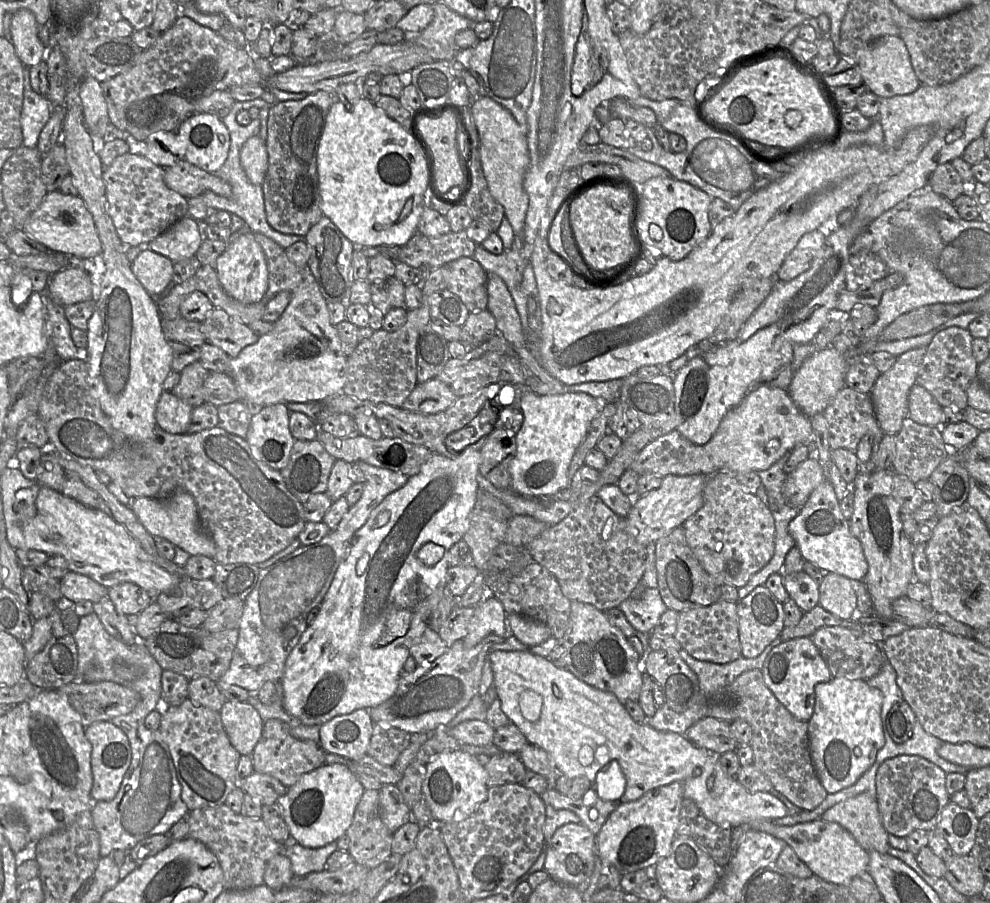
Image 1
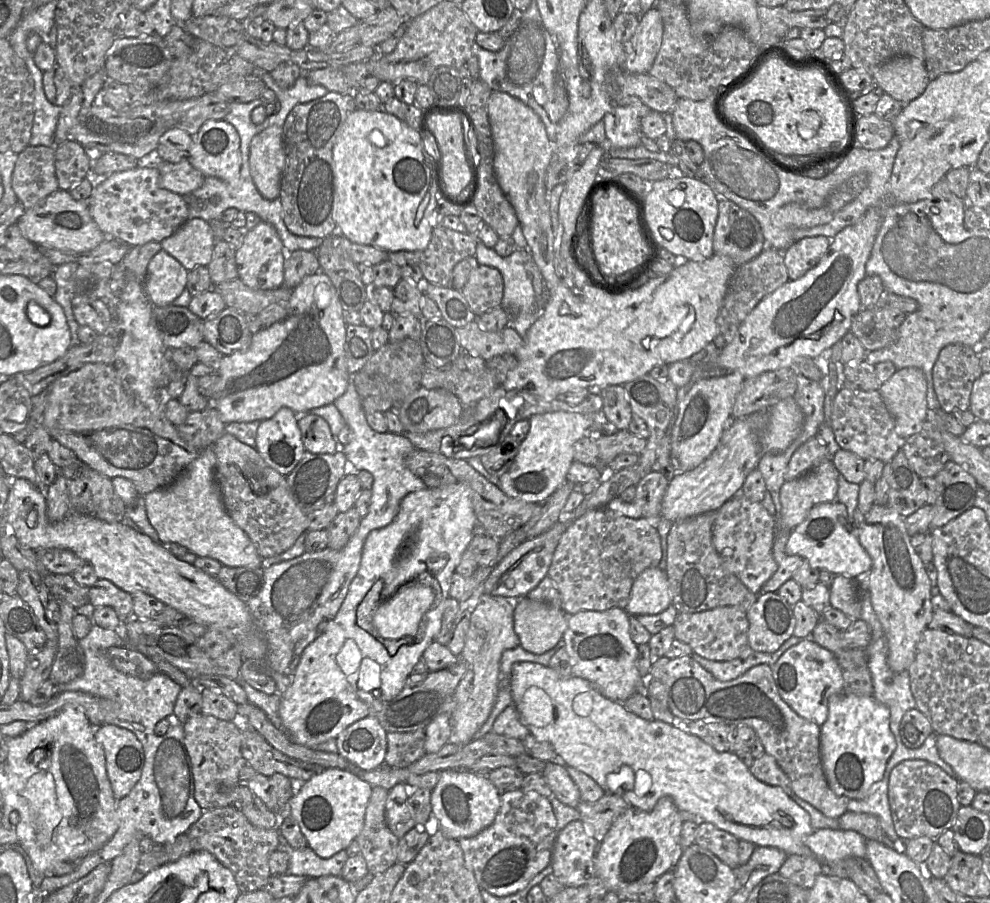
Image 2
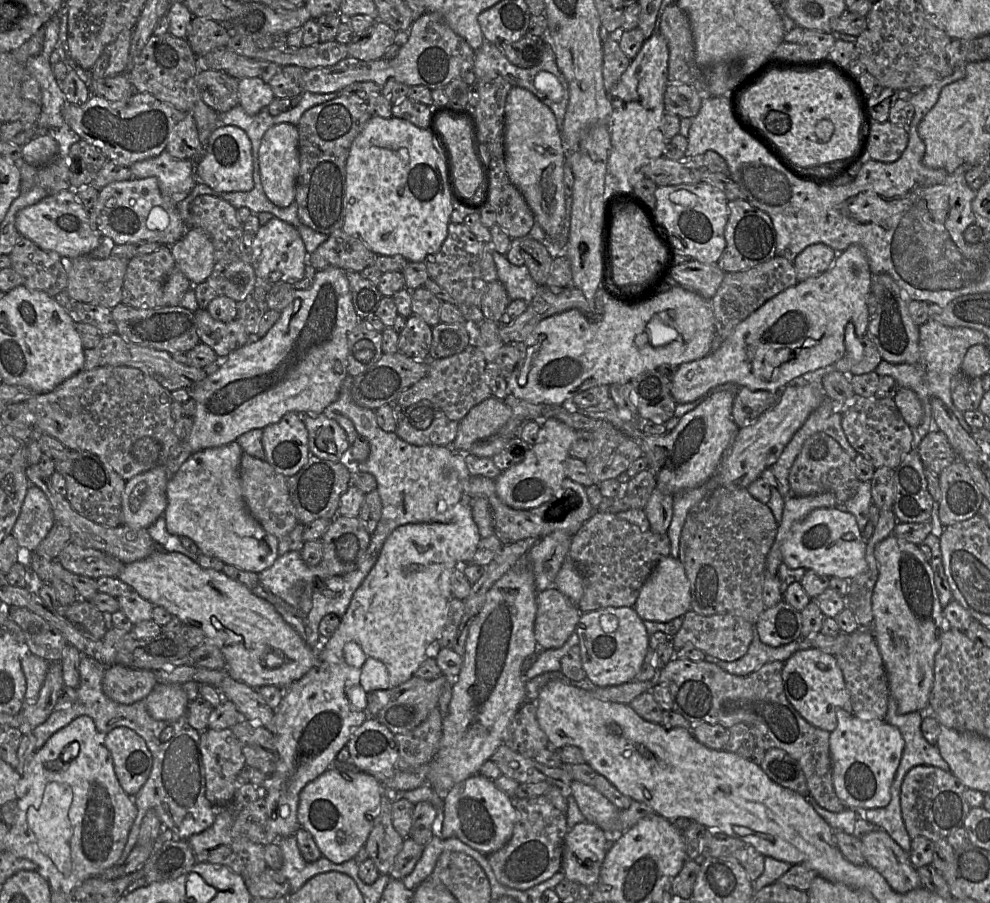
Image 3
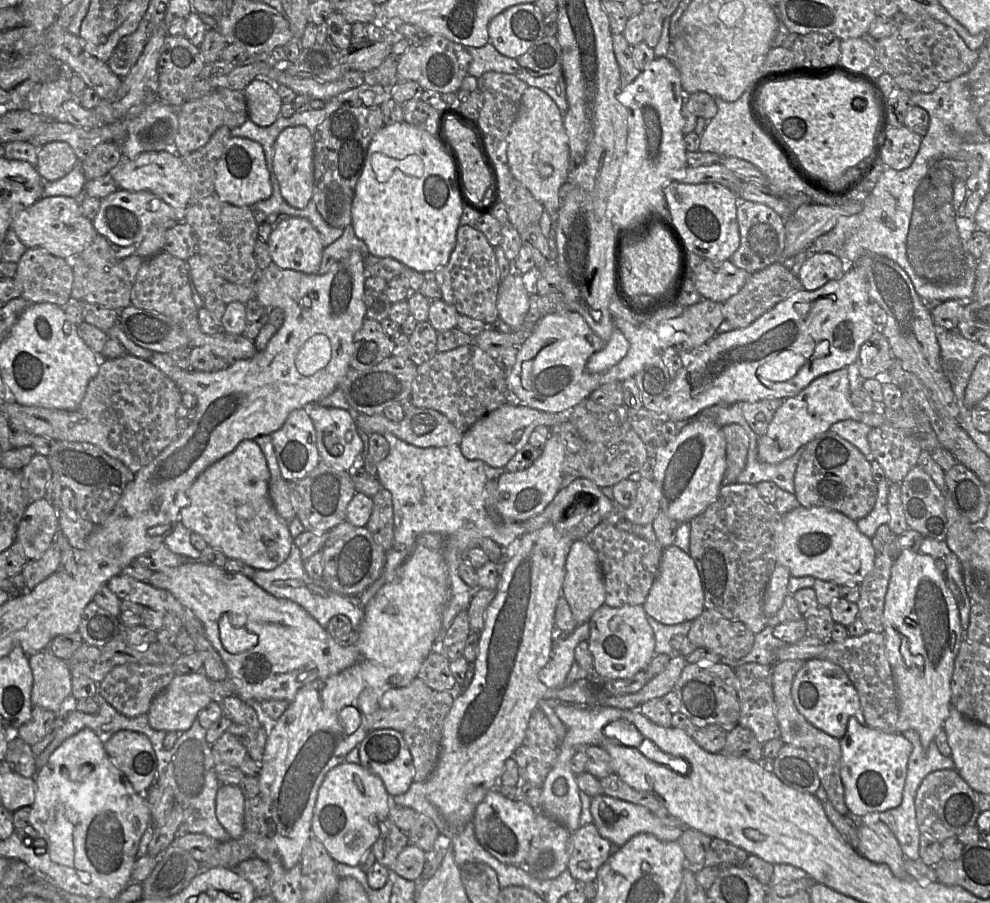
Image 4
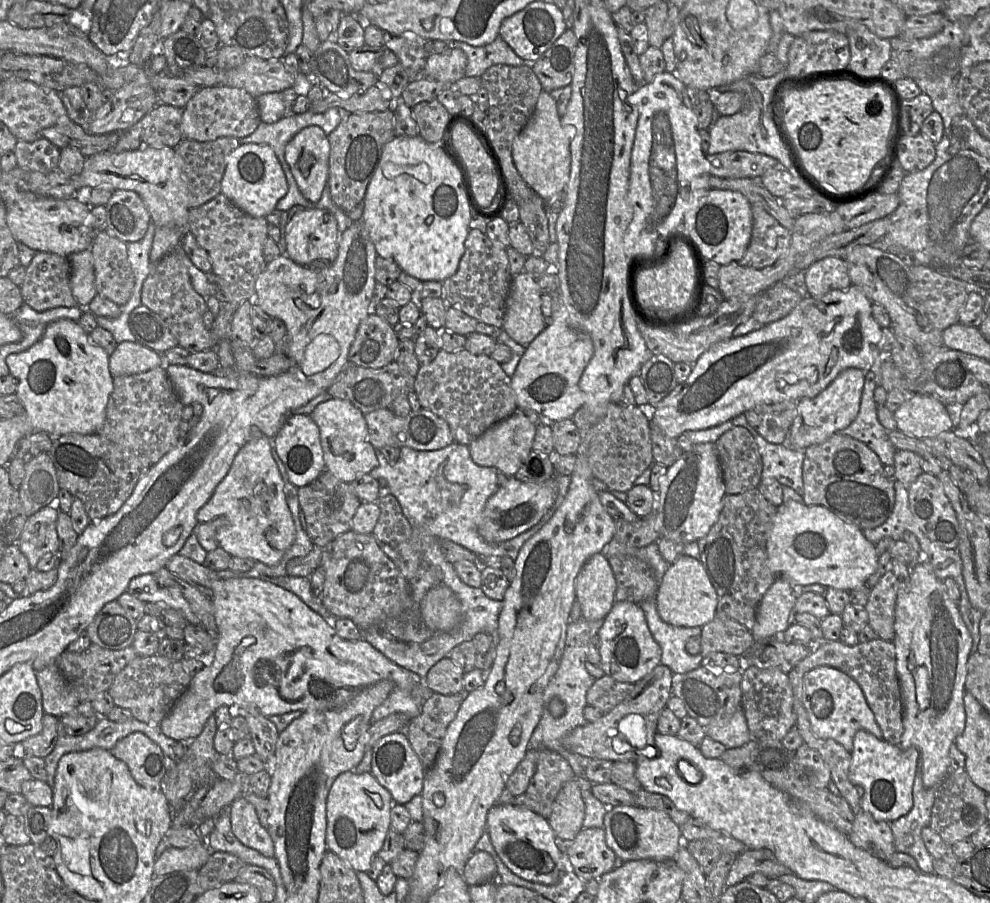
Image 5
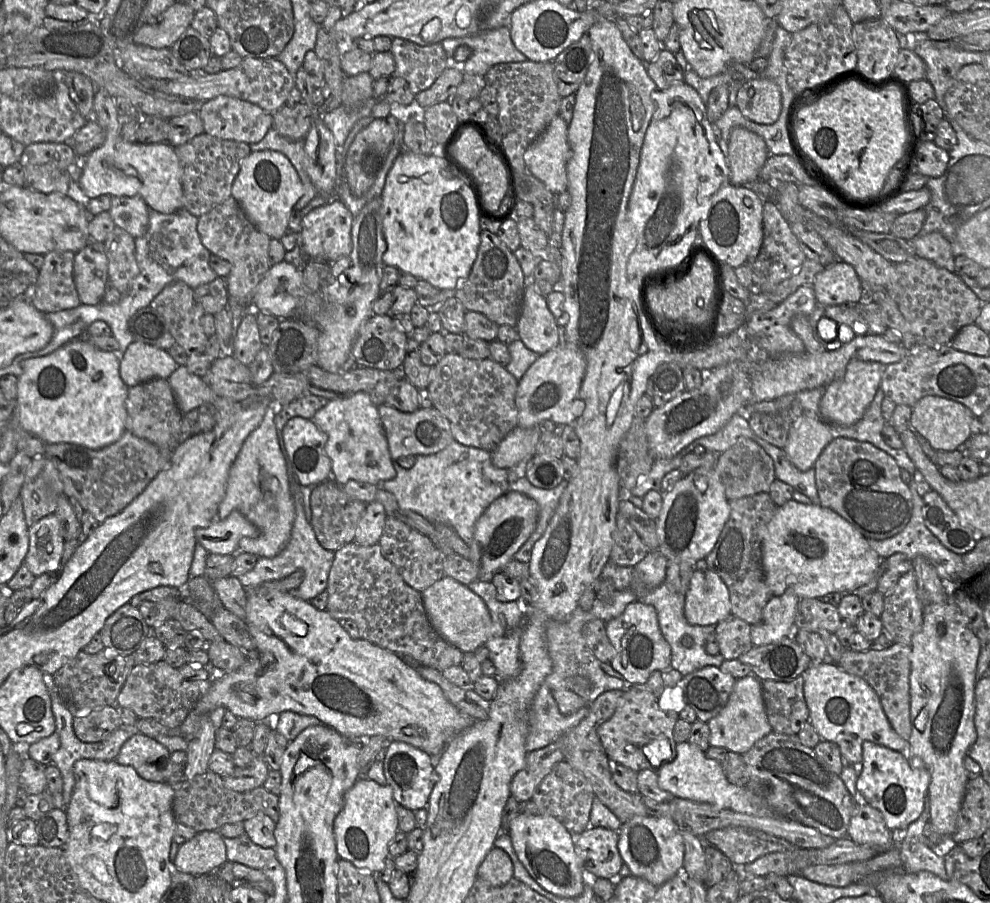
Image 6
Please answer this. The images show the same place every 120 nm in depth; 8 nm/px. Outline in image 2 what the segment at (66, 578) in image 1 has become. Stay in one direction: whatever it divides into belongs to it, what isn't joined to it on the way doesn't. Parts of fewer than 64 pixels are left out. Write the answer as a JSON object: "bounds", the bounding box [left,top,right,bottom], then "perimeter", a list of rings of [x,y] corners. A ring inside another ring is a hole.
{"bounds":[89,579,134,620],"perimeter":[[[98,579],[89,588],[89,604],[93,607],[111,607],[122,620],[134,617],[132,595],[108,580]]]}

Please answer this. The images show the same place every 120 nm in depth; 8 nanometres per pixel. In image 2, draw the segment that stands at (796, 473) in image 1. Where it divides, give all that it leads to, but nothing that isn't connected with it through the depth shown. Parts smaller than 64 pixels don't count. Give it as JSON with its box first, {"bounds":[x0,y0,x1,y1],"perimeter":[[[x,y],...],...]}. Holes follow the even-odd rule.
{"bounds":[780,460,840,532],"perimeter":[[[825,460],[805,475],[787,480],[780,491],[780,529],[791,532],[817,505],[836,501],[840,473],[831,460]]]}

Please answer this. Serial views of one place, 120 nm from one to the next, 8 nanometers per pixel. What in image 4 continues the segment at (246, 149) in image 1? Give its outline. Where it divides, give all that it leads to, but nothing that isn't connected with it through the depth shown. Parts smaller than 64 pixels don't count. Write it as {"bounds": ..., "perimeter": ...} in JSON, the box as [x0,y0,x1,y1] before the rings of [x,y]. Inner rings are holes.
{"bounds":[273,125,313,208],"perimeter":[[[304,125],[285,128],[274,144],[273,170],[284,200],[295,208],[304,208],[313,196],[313,133]]]}

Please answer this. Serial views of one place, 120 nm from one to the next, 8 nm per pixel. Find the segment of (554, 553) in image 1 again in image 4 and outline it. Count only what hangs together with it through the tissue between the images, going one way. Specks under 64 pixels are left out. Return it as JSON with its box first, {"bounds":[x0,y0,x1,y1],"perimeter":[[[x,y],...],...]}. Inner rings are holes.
{"bounds":[583,521,663,605],"perimeter":[[[605,521],[596,525],[583,540],[598,555],[605,584],[605,605],[643,605],[658,574],[663,549]]]}

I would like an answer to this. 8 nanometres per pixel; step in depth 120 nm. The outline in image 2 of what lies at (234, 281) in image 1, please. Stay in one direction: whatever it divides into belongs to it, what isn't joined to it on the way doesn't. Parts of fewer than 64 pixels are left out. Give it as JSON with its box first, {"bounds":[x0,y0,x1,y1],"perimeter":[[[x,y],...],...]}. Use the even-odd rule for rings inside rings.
{"bounds":[235,222,287,290],"perimeter":[[[260,222],[245,232],[242,245],[235,250],[238,279],[252,289],[273,290],[283,286],[287,251],[274,227]]]}

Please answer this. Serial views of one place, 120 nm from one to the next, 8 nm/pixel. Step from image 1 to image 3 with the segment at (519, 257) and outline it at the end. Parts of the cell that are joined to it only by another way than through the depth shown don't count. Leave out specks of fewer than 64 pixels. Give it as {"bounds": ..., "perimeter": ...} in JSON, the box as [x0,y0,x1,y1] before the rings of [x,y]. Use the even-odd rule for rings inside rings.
{"bounds":[490,246,538,303],"perimeter":[[[490,246],[490,251],[496,266],[498,280],[506,288],[510,300],[523,300],[530,303],[535,296],[538,284],[533,280],[526,265],[511,264],[505,255],[502,255]]]}

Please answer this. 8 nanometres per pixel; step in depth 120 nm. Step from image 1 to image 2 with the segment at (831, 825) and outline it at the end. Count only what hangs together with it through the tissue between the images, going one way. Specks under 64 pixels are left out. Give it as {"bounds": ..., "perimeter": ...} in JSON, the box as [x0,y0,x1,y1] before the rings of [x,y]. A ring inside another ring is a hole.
{"bounds":[805,828,866,866],"perimeter":[[[820,828],[805,843],[825,866],[838,866],[849,857],[866,858],[866,839],[854,830]]]}

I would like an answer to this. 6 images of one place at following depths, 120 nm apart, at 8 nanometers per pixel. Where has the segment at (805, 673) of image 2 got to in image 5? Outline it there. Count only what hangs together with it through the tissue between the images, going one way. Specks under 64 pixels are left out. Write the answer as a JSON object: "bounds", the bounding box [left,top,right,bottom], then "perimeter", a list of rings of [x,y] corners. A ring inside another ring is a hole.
{"bounds":[803,666,883,753],"perimeter":[[[818,666],[805,674],[803,705],[812,731],[821,738],[835,740],[850,753],[853,750],[854,736],[859,730],[868,731],[877,738],[883,739],[881,728],[862,688],[853,678],[836,668]]]}

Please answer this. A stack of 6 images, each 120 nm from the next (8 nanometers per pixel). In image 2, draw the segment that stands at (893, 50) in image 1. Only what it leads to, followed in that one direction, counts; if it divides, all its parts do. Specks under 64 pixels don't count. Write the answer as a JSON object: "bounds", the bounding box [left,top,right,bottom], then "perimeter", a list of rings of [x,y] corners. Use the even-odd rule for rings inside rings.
{"bounds":[872,56,932,104],"perimeter":[[[897,56],[880,64],[872,77],[881,93],[907,104],[923,94],[932,79],[924,61],[910,56]]]}

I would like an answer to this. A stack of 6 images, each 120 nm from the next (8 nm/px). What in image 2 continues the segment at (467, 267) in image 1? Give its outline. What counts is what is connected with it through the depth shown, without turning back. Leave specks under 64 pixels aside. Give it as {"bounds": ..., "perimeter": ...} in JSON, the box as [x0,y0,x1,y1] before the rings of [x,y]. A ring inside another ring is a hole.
{"bounds":[460,265,503,316],"perimeter":[[[479,265],[469,275],[466,284],[460,290],[476,316],[502,307],[503,278],[499,270]]]}

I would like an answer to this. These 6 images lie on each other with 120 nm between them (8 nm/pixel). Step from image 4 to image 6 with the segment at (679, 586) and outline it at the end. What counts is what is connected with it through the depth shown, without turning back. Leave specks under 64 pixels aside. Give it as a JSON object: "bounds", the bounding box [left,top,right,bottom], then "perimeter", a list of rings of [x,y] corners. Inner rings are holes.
{"bounds":[684,569,731,625],"perimeter":[[[696,569],[685,595],[684,615],[693,625],[716,625],[731,614],[729,590],[712,570]]]}

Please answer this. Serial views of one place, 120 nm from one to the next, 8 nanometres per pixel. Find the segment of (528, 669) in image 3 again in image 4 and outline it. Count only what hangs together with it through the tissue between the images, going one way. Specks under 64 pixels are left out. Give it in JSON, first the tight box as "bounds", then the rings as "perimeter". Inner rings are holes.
{"bounds":[538,622,590,689],"perimeter":[[[586,622],[554,642],[551,658],[538,674],[539,680],[545,686],[551,689],[565,686],[566,677],[575,662],[575,648],[581,642],[587,641],[589,634],[590,627]]]}

